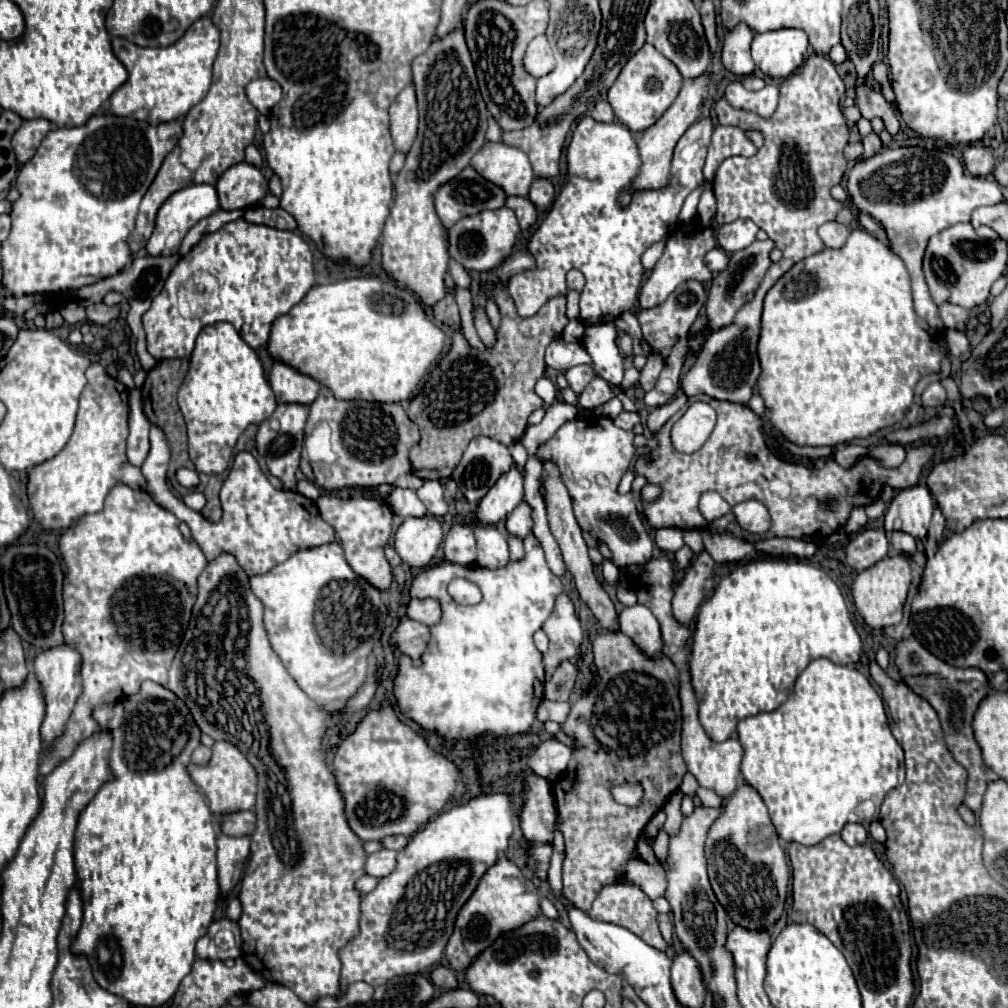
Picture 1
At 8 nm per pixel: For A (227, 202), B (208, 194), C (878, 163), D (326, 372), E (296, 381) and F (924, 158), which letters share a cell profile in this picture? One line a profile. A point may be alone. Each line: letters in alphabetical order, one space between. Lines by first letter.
A
B
C F
D
E

